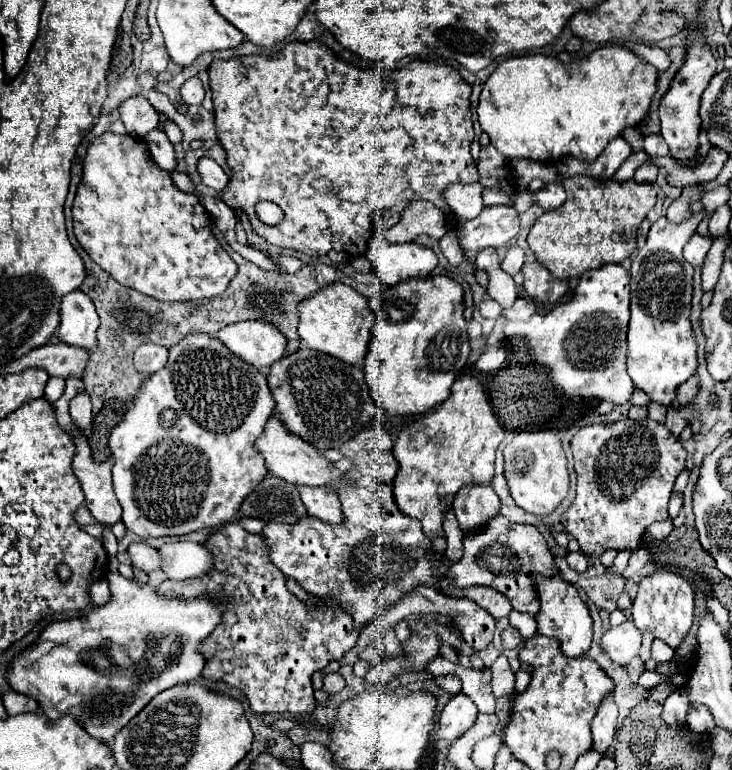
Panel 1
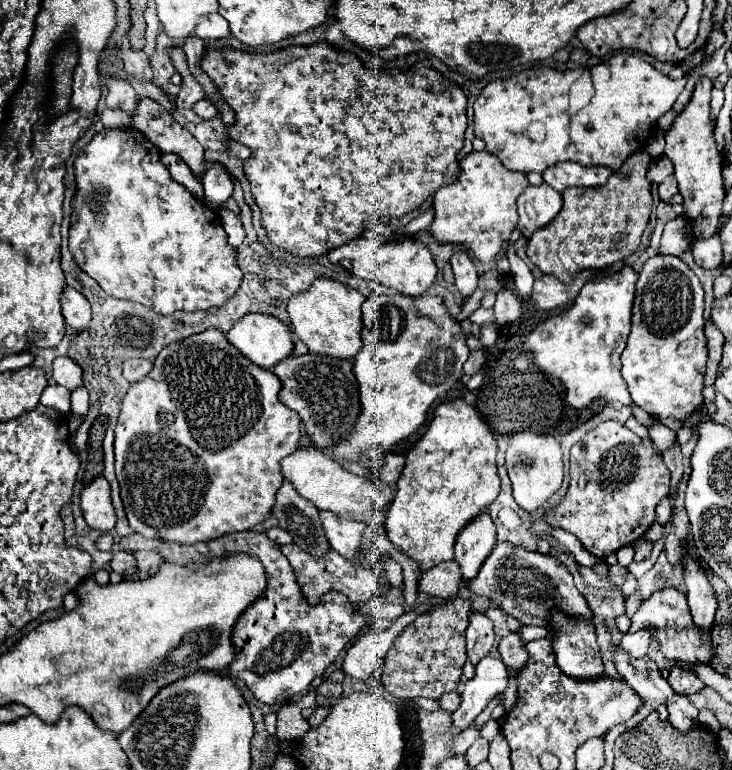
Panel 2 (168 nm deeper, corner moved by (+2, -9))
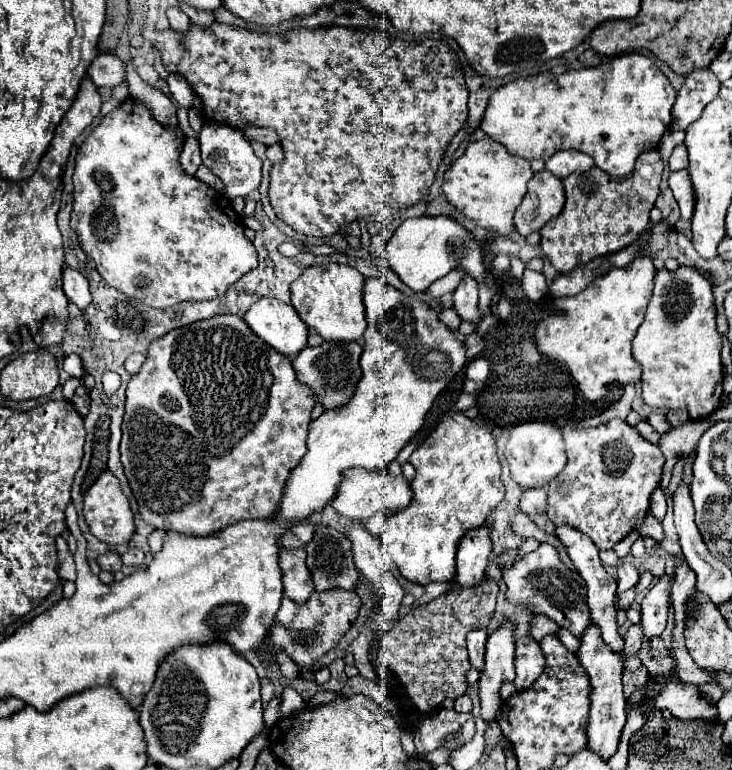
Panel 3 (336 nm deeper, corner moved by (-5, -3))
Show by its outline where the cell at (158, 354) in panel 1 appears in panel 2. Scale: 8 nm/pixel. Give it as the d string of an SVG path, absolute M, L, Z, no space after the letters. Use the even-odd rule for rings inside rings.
M146 358L126 360L126 362L124 362L124 376L126 376L126 380L132 384L132 382L142 380L142 378L148 374L150 368L154 368L154 362L152 362L152 360L146 360Z

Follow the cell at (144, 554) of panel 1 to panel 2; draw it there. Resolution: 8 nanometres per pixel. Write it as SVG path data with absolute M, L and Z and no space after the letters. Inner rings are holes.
M116 552L110 564L112 564L112 570L122 576L130 576L130 574L138 572L138 564L136 564L132 552Z

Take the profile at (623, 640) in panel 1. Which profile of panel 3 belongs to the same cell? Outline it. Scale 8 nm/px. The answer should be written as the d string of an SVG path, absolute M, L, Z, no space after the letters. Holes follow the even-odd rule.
M663 574L651 590L645 594L641 602L641 614L643 614L643 630L649 638L661 636L661 632L667 626L667 616L669 616L669 586L671 586L673 576Z

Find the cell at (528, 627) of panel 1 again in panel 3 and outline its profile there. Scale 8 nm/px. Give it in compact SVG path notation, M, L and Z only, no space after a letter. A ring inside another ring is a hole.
M561 628L559 632L557 632L557 638L563 642L563 646L567 646L571 652L577 652L577 646L581 646L581 640L577 638L577 636L573 636L569 630L565 630L565 628Z

